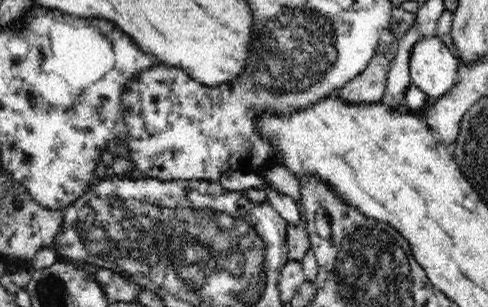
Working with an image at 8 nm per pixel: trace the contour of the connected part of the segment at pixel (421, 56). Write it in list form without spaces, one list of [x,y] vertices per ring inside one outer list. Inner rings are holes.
[[[436,36],[414,44],[409,70],[412,83],[429,97],[447,94],[456,84],[459,60]]]

